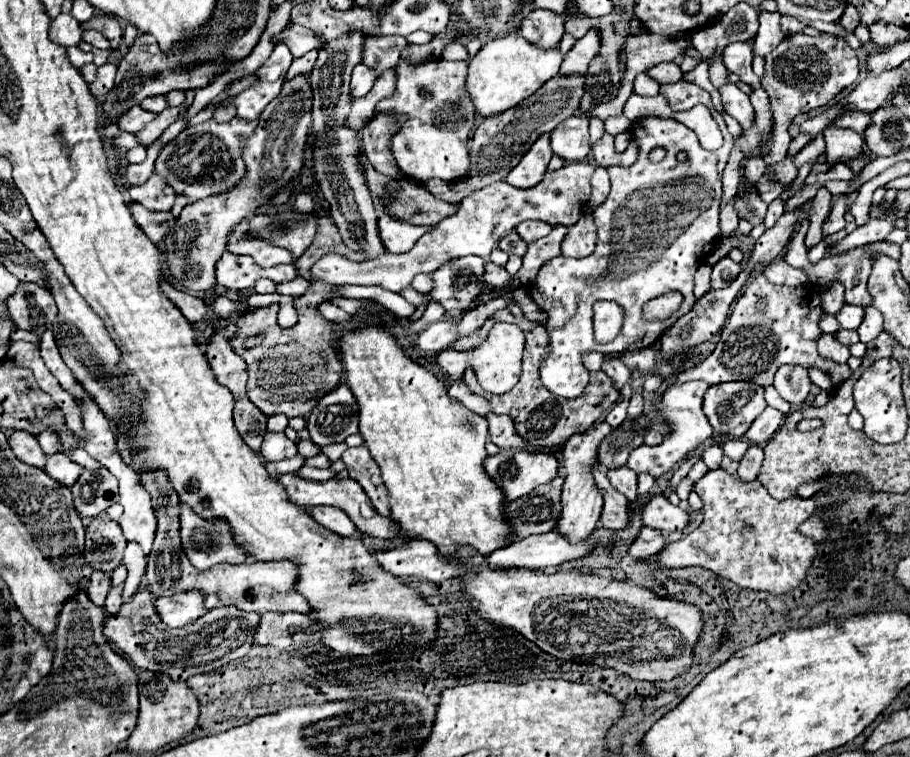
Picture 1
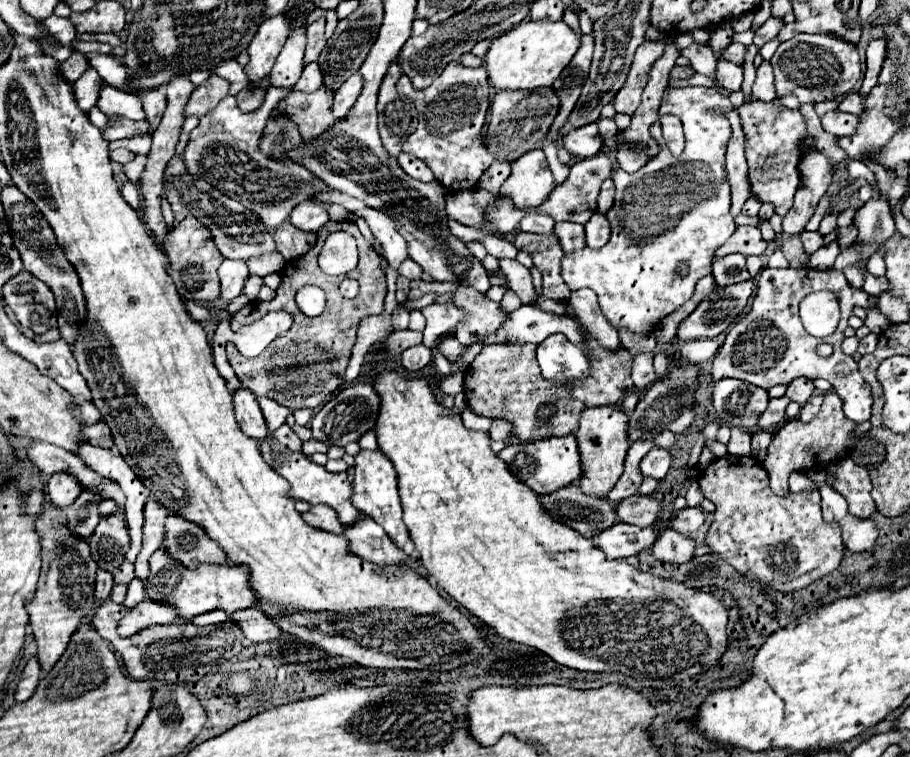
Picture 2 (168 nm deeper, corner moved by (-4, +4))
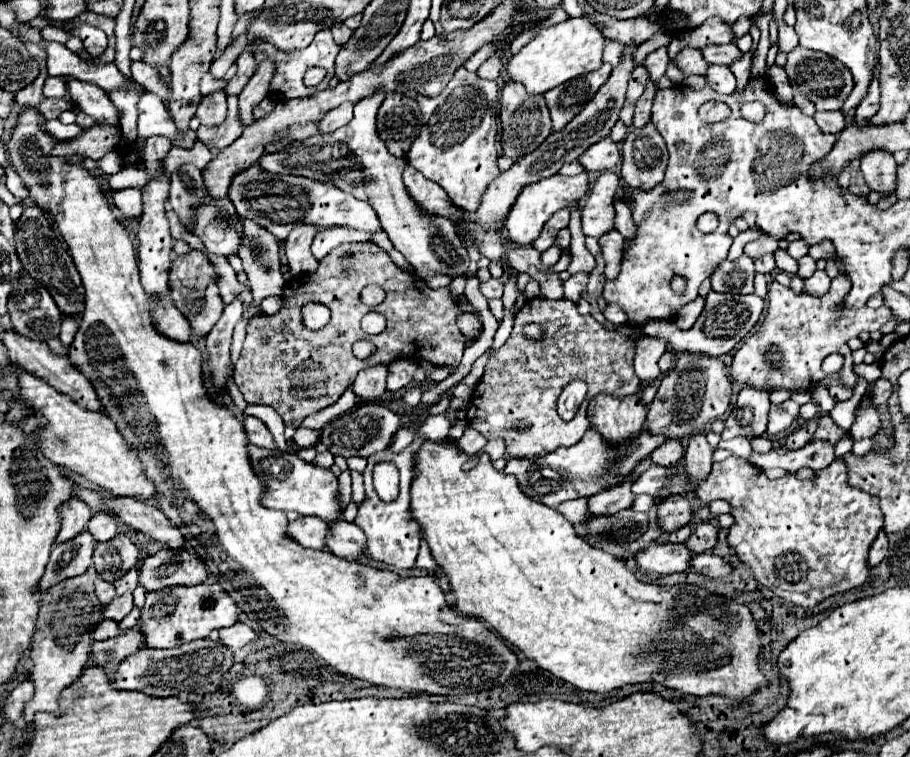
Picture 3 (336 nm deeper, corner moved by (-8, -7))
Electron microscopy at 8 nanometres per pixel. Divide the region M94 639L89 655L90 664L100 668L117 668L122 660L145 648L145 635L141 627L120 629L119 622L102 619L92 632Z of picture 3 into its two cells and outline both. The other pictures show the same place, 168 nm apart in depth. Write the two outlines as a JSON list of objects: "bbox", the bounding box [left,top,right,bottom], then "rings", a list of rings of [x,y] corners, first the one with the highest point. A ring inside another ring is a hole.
[{"bbox":[92,619,121,641],"rings":[[[102,619],[96,628],[94,628],[92,632],[92,639],[94,639],[94,641],[107,640],[107,638],[118,636],[120,631],[121,629],[119,622],[115,622],[114,620],[110,619]]]},{"bbox":[89,627,145,668],"rings":[[[141,627],[121,629],[118,636],[107,640],[94,641],[89,655],[90,664],[100,668],[117,668],[122,660],[145,648],[145,635]]]}]

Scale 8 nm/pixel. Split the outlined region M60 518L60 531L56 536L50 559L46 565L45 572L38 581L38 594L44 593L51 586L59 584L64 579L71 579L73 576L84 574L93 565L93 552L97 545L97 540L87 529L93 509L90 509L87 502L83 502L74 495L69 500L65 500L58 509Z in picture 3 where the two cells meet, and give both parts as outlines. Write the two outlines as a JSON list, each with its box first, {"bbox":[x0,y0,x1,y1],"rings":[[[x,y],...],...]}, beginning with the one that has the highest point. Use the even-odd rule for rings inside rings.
[{"bbox":[55,495,93,543],"rings":[[[74,495],[65,500],[58,509],[60,518],[60,531],[56,536],[55,543],[67,543],[67,540],[75,539],[76,535],[87,529],[93,509],[87,502],[83,502]]]},{"bbox":[38,529,97,594],"rings":[[[88,529],[76,535],[75,539],[67,540],[67,543],[55,543],[45,572],[38,581],[38,594],[44,593],[64,579],[84,574],[93,565],[96,545],[97,540]]]}]

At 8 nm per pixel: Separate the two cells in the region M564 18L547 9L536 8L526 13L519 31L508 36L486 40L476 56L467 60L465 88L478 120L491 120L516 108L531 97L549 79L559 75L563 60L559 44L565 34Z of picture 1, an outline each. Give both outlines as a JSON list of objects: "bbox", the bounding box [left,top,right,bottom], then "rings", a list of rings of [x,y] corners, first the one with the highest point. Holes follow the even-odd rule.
[{"bbox":[518,8,565,50],"rings":[[[536,8],[526,13],[518,32],[528,44],[546,50],[559,46],[565,34],[564,24],[563,16],[558,13]]]},{"bbox":[465,31,563,120],"rings":[[[517,31],[497,37],[496,40],[484,41],[476,56],[467,60],[465,88],[475,117],[478,120],[491,120],[508,112],[508,109],[516,108],[516,105],[531,97],[549,79],[559,75],[563,58],[559,46],[546,50],[537,48],[528,44]]]}]

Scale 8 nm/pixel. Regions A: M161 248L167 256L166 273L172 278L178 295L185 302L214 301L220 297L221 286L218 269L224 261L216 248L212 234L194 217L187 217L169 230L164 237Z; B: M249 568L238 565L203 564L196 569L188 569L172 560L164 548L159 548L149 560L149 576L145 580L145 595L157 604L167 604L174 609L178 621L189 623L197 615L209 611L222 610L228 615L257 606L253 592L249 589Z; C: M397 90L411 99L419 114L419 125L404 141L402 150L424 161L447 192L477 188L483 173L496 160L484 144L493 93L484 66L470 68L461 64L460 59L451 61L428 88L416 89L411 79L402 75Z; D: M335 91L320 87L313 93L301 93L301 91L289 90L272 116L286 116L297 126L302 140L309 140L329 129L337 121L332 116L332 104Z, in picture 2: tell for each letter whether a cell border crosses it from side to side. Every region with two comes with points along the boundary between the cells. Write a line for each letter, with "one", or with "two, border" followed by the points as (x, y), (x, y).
A: one
B: one
C: one
D: one

